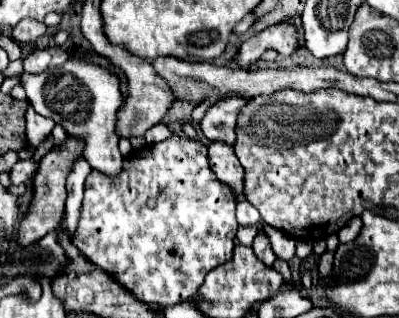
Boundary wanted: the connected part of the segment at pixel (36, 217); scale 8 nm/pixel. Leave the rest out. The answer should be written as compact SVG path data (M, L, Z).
M68 137L68 145L64 145L64 149L52 149L40 161L40 173L36 173L36 177L34 177L34 197L32 197L32 203L28 207L28 213L20 219L20 225L18 225L18 231L16 231L16 243L20 247L32 245L32 243L40 241L46 233L52 233L52 231L58 229L58 223L64 217L66 175L68 175L68 169L72 167L72 157L82 155L80 149L82 149L80 141Z

